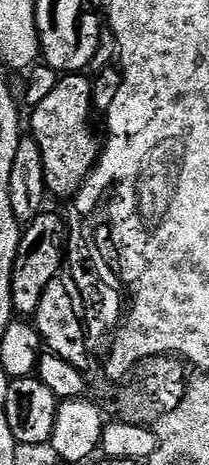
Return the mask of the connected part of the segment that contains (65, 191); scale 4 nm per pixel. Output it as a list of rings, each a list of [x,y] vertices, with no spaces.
[[[69,74],[64,78],[58,79],[57,84],[51,90],[51,94],[47,94],[47,98],[43,98],[32,109],[33,117],[28,117],[27,124],[33,127],[31,138],[37,143],[41,151],[41,161],[43,162],[43,170],[45,171],[45,187],[48,195],[53,196],[69,196],[80,189],[85,182],[85,177],[94,168],[99,159],[99,147],[97,148],[97,140],[93,137],[93,128],[89,125],[89,114],[91,115],[90,93],[91,84],[88,79],[84,80],[84,75]]]

